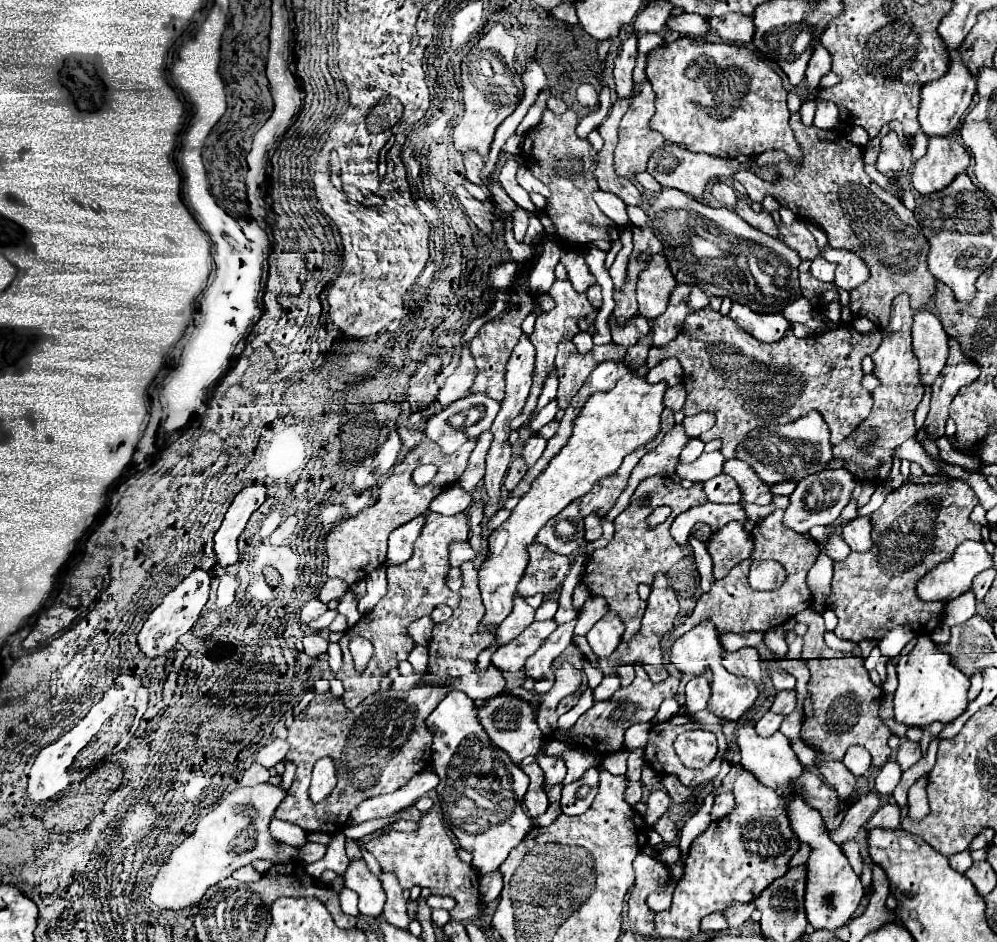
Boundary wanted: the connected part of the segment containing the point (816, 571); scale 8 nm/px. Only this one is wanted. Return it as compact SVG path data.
M819 548L819 556L811 570L807 572L807 586L813 594L813 600L825 606L825 600L831 594L831 576L833 576L833 560L825 552L825 548Z

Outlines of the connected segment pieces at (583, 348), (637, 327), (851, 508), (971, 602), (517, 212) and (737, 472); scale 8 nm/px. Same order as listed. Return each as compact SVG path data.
M579 332L579 334L573 338L573 342L575 342L575 346L577 346L577 350L579 350L581 354L585 354L585 352L589 352L589 350L593 348L593 338L591 338L589 332Z
M633 316L623 326L617 324L617 320L611 318L609 320L609 328L611 328L611 340L613 340L613 344L625 346L625 348L637 344L639 338L643 338L643 336L647 336L651 332L651 324L643 316Z
M849 500L849 504L847 504L847 508L841 512L841 516L837 518L837 522L835 524L839 524L839 526L843 526L843 524L847 524L849 520L853 520L857 516L857 500Z
M973 591L953 598L951 602L945 604L945 624L947 626L955 626L955 624L962 624L975 615L976 598Z
M517 206L517 208L513 210L513 214L511 214L511 222L513 222L513 234L515 234L515 240L519 240L519 242L521 242L523 236L525 236L527 220L529 220L527 210L521 208L521 206Z
M737 459L726 461L723 473L735 478L735 482L739 484L739 488L743 492L743 500L759 504L759 506L769 506L773 502L771 490L765 488L765 484L761 484L757 474L753 470L749 470L743 462L739 462Z

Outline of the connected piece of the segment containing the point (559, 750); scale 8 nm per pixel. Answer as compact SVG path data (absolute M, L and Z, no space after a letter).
M543 740L543 746L545 746L549 756L559 756L565 760L567 776L565 776L563 784L577 780L587 768L595 766L595 752L593 750L571 748L571 746L567 746L563 742L555 742L555 740Z

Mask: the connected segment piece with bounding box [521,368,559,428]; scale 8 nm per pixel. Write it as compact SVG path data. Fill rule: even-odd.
M554 368L551 371L551 374L549 374L549 378L547 378L543 390L541 392L541 395L538 399L537 407L531 415L531 417L523 424L521 428L524 428L526 426L530 426L531 421L534 419L534 417L537 415L539 410L543 408L545 405L547 405L551 400L553 400L556 397L557 389L558 389L558 376L557 376L557 370Z

